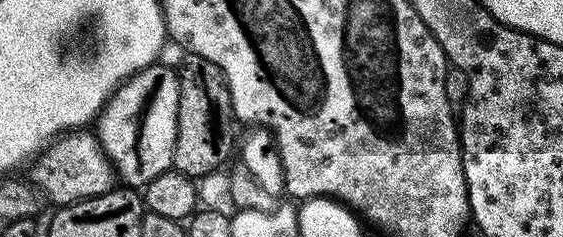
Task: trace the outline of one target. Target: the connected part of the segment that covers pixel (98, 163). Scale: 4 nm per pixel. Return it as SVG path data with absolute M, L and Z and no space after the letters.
M72 131L55 138L30 166L30 184L52 206L76 205L79 201L105 195L117 185L117 174L105 155L98 136L91 131Z

